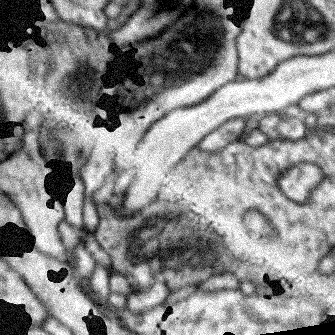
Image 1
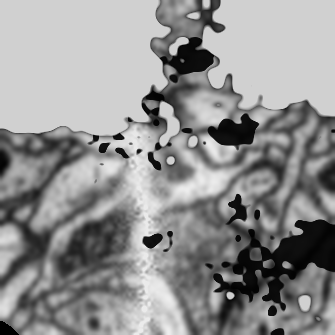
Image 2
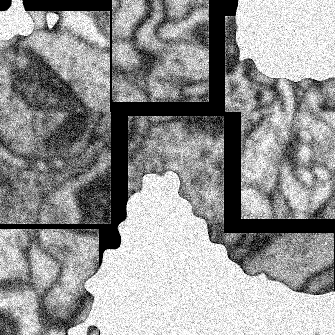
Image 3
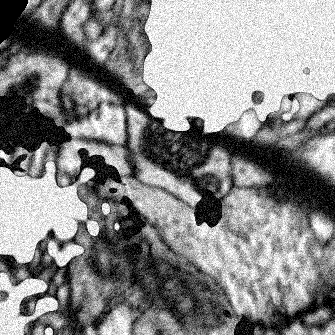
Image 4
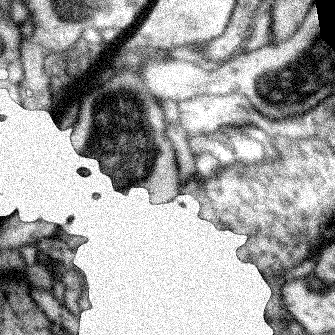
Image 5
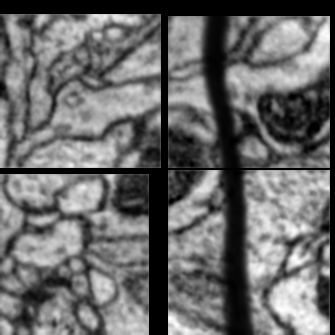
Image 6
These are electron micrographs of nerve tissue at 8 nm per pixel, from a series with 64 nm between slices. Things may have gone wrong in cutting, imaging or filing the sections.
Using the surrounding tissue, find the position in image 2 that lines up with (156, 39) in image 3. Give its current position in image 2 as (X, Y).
(69, 145)

